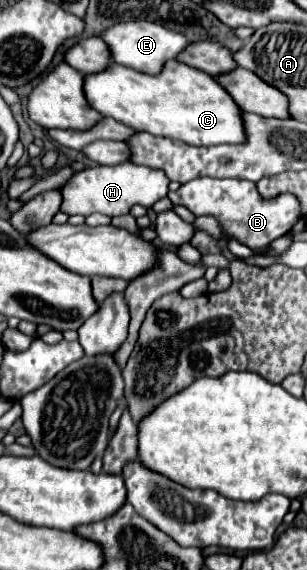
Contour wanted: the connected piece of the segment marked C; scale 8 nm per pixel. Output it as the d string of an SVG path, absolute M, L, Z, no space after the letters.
M171 60L159 76L149 76L113 62L111 68L85 76L85 92L91 108L139 132L175 138L191 146L247 142L243 110L231 94L207 72L199 72L179 60Z

